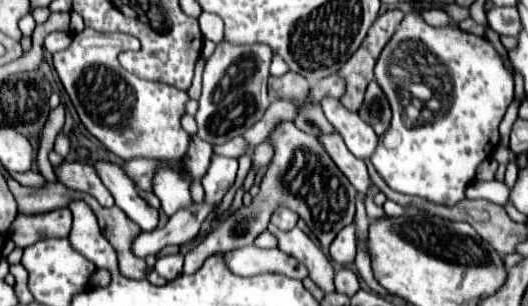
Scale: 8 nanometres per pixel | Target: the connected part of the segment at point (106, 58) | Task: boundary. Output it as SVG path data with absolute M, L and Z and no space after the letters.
M85 28L77 34L73 34L73 42L69 44L69 48L55 52L53 54L53 66L59 74L59 80L63 84L63 88L67 90L83 126L101 142L105 144L105 148L109 148L113 154L117 154L119 158L135 158L135 156L143 156L143 158L157 158L157 160L181 160L187 152L189 140L191 136L181 128L181 116L183 116L183 108L185 102L189 100L187 92L169 86L165 82L153 82L153 80L143 80L137 78L135 74L127 72L121 64L119 64L119 52L123 50L139 50L139 40L131 34L123 34L123 32L97 32L93 28Z

